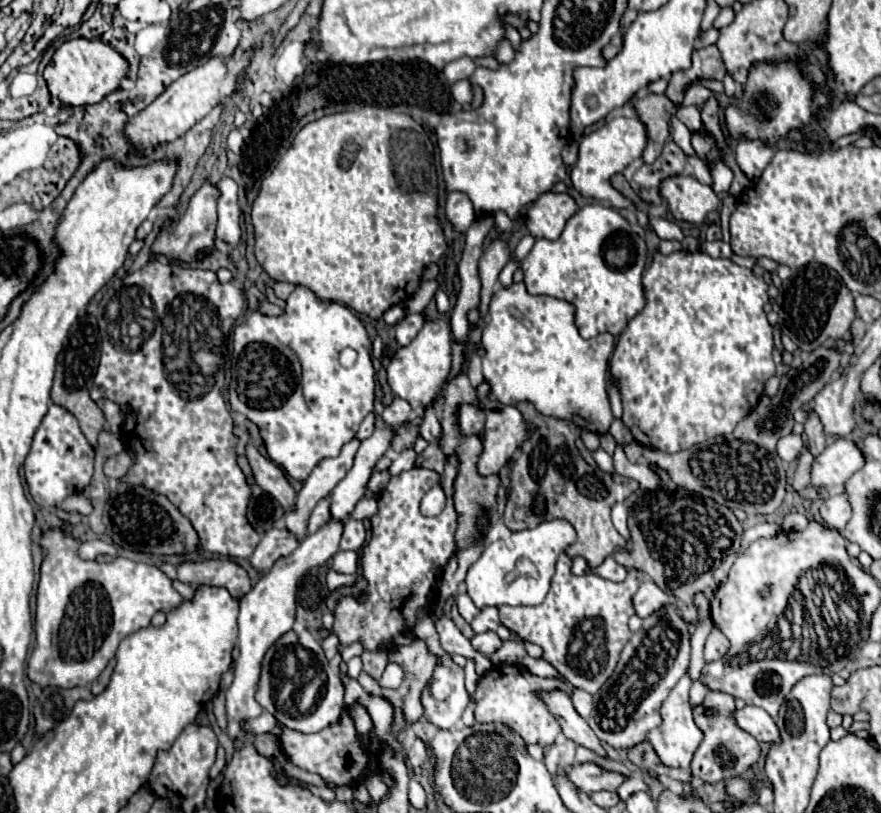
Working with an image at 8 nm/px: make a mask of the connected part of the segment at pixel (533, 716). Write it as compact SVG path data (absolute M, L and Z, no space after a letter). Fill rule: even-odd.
M496 666L478 680L478 688L472 694L472 702L476 704L476 720L502 722L518 732L526 744L550 746L556 742L556 736L562 728L540 694L554 690L564 690L572 696L572 686L560 678L540 678L536 674L530 674L524 666Z

